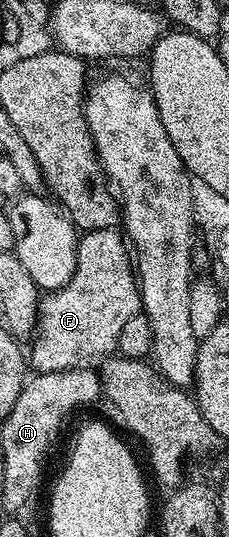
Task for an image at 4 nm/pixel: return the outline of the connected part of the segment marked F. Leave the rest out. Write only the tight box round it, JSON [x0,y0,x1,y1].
[30,228,141,372]

